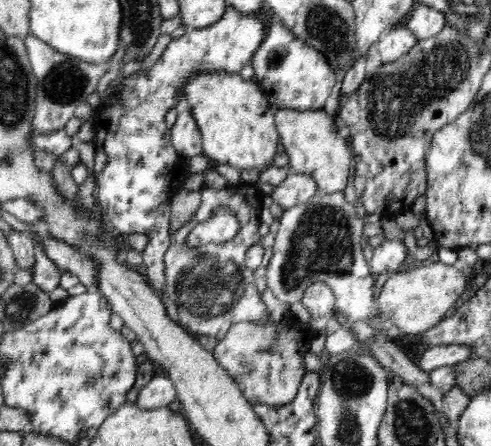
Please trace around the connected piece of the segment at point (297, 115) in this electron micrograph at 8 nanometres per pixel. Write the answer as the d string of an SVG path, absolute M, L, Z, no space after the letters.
M282 108L274 109L274 113L280 146L289 158L289 172L311 176L319 193L344 193L353 152L347 143L347 136L340 132L334 118L324 109L298 111Z

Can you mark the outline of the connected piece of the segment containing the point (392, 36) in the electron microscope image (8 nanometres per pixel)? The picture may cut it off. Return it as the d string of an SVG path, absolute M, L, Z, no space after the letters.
M394 26L392 29L380 34L376 42L376 48L380 52L382 62L388 64L406 54L417 41L413 32L408 30L408 27L397 28Z

